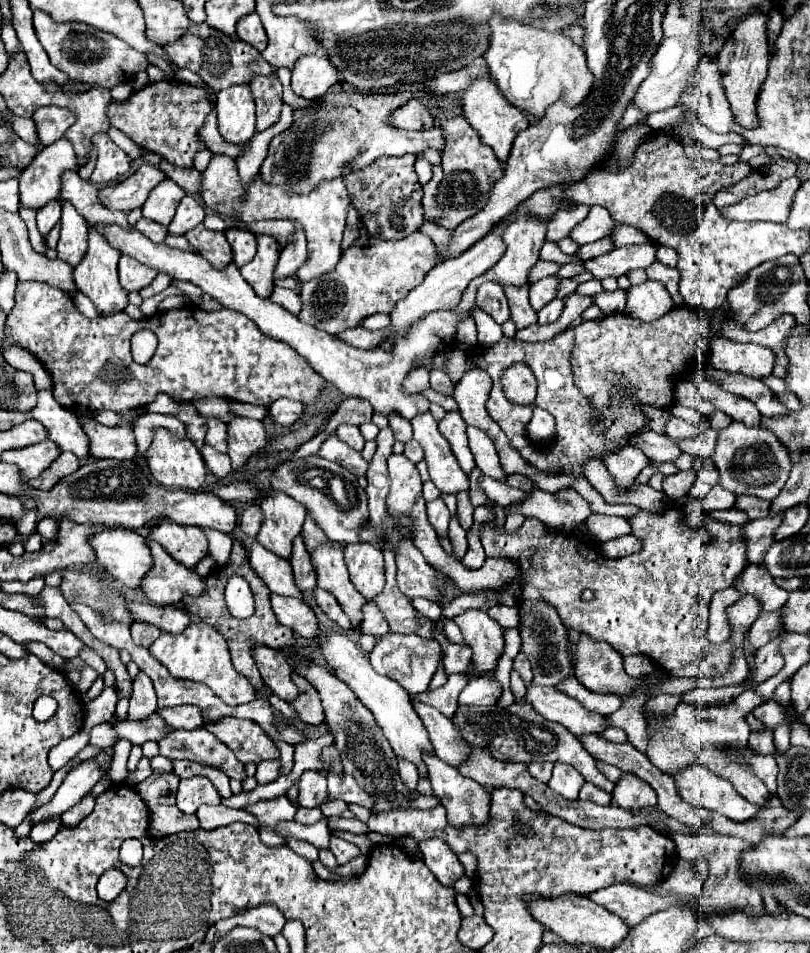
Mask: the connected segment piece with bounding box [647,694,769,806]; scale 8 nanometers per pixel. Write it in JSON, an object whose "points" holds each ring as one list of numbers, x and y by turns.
{"points":[[741,694,741,698,737,698,737,704,727,708,679,704,673,716,669,716,667,720,657,720,651,726,647,726,649,730,647,758,665,774,675,774,695,762,701,762,713,774,729,780,741,796,763,806,765,800,769,798,769,790,765,788,763,780,755,776,753,768,747,762,739,760,739,754,747,746,747,738,751,734,745,722,745,714,751,712,753,706,761,702,765,702,765,698,759,700,759,696,755,694]]}

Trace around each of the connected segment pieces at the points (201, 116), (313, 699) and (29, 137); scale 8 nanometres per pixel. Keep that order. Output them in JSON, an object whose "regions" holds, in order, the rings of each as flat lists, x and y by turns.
{"regions":[[[161,80,157,84,145,86,139,92,133,92,121,104,111,100,107,116,111,126,125,132,141,148,159,154,175,166,191,168,195,154,205,150,205,144,199,138,199,130,203,128,205,118,213,108,215,104,209,100,209,92,203,86,193,86,179,80]],[[293,674,293,682,299,688,299,698,291,702,291,706,299,712,301,720,305,724,321,724,325,720,325,712,321,706,321,698,317,694,317,690,309,684,309,680,305,680,301,674]],[[11,116,9,120,11,120,11,126,17,130,17,136,19,136,21,140,25,140,25,142,37,146,37,148,41,146,39,136,37,136,37,130,35,130,35,124,33,124,31,118,19,118,19,116,13,118,13,116]]]}

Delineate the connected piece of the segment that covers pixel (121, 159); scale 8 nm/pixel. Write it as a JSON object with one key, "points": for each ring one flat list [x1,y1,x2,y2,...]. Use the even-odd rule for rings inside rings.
{"points":[[95,134,93,140,99,148,99,158,97,158,97,166,91,174,91,182,105,184,105,182,113,182,113,180,121,178,131,166,129,156,121,148,117,148,109,140,107,134]]}

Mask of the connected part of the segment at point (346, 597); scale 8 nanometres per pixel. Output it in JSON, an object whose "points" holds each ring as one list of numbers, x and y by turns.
{"points":[[311,516,305,518,301,536,303,536,303,540,305,540,305,546,307,546,309,554,311,554,311,562,313,562,313,566,315,566,317,586,323,588,323,590,327,590,327,592,331,592,331,594,337,598,337,602,341,604,341,608,345,610,345,614,351,618,353,628,357,630,357,626,359,626,359,622,361,622,361,606,363,606,367,600,357,592,357,588,353,588,353,582,349,580,349,572,347,572,347,568,345,568,343,550,341,550,343,546,337,544,337,542,333,542,333,540,329,540,329,538,325,536,325,532,321,532,321,528,317,528,317,522,315,522]]}

